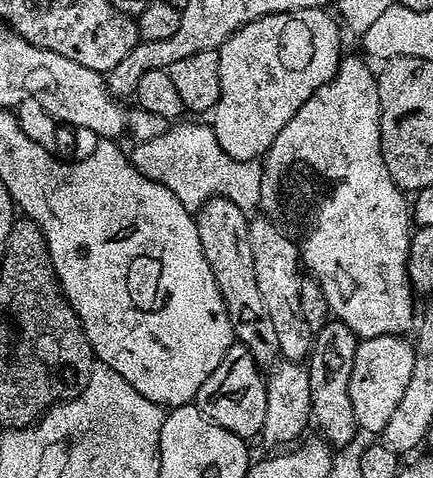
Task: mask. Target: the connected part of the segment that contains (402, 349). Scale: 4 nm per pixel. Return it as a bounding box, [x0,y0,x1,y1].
[349,333,414,434]

